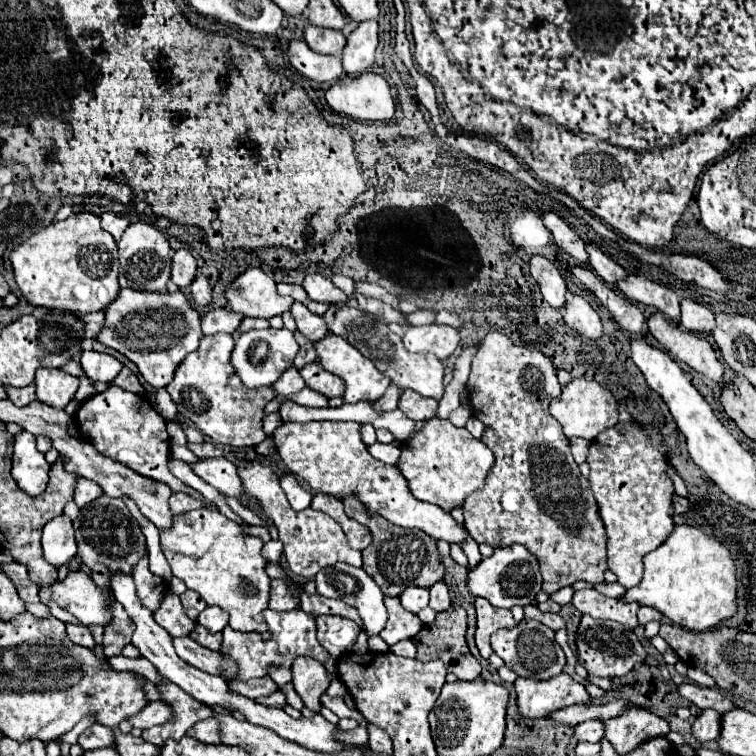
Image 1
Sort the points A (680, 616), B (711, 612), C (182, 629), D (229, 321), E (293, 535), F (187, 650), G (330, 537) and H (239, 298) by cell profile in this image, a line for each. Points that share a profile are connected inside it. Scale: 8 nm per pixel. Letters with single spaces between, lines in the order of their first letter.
A B
C
D
E G
F
H

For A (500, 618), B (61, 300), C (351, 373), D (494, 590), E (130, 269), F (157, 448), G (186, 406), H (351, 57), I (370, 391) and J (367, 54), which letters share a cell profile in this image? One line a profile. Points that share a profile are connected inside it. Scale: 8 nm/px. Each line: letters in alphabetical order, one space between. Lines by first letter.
A
B
C I
D
E
F
G
H J

